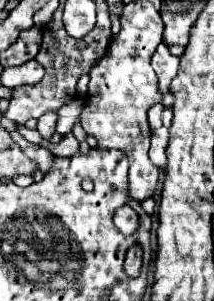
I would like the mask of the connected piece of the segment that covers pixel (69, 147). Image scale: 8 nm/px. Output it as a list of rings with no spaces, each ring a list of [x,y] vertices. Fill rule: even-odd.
[[[70,132],[66,134],[59,143],[54,144],[48,140],[44,140],[41,146],[53,152],[55,156],[73,156],[79,149],[79,142],[73,133]]]

